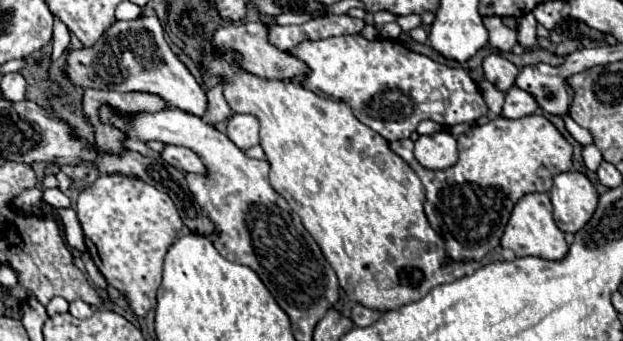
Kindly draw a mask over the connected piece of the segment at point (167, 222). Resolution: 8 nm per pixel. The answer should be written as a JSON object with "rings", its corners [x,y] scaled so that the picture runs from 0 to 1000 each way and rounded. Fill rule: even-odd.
{"rings":[[[173,510],[125,569],[122,622],[141,739],[157,751],[157,792],[170,827],[202,868],[205,897],[222,927],[234,927],[238,909],[250,903],[263,745],[295,663],[273,575],[215,516]]]}

